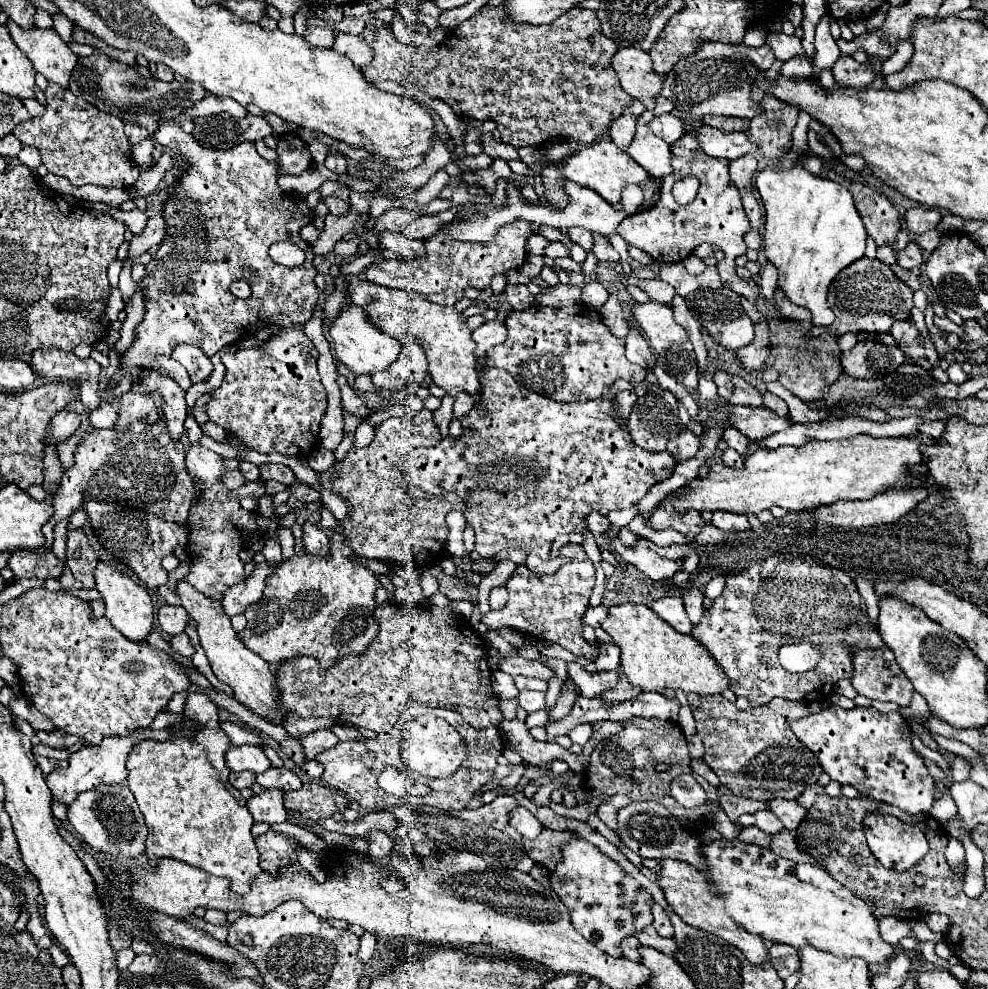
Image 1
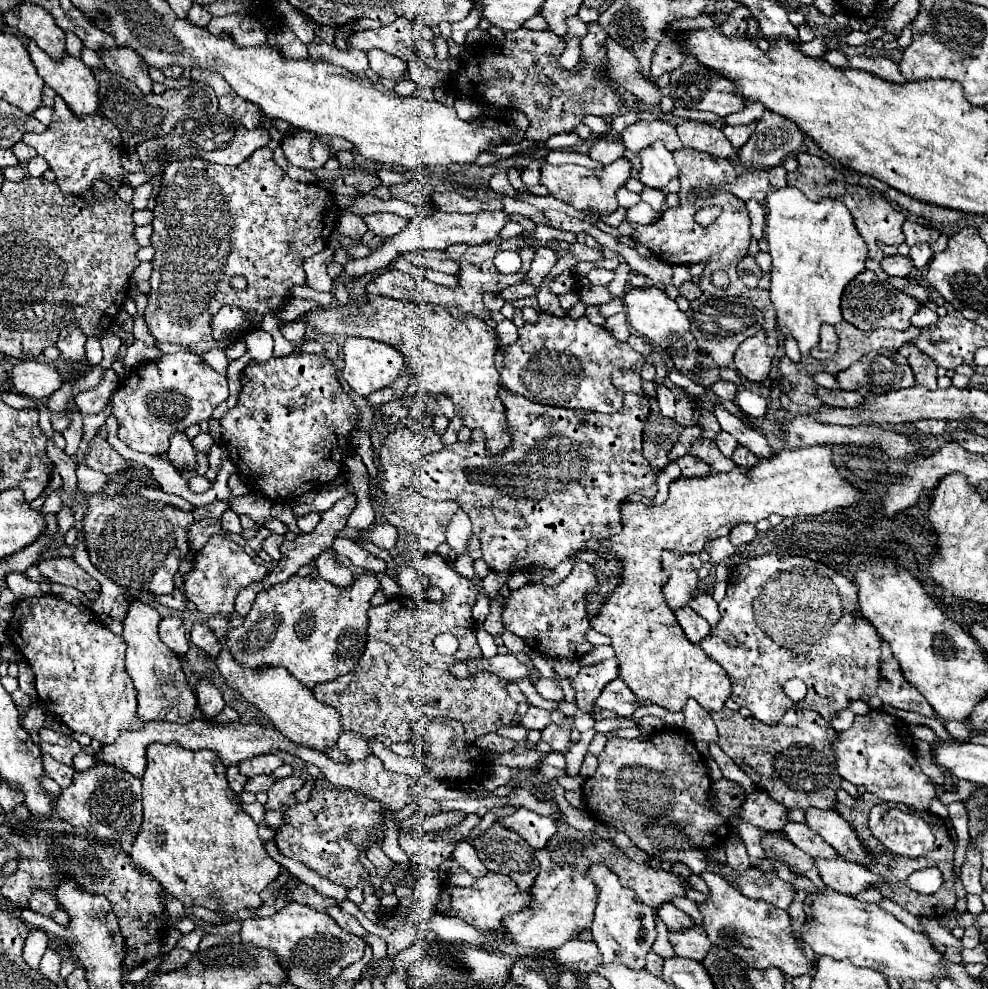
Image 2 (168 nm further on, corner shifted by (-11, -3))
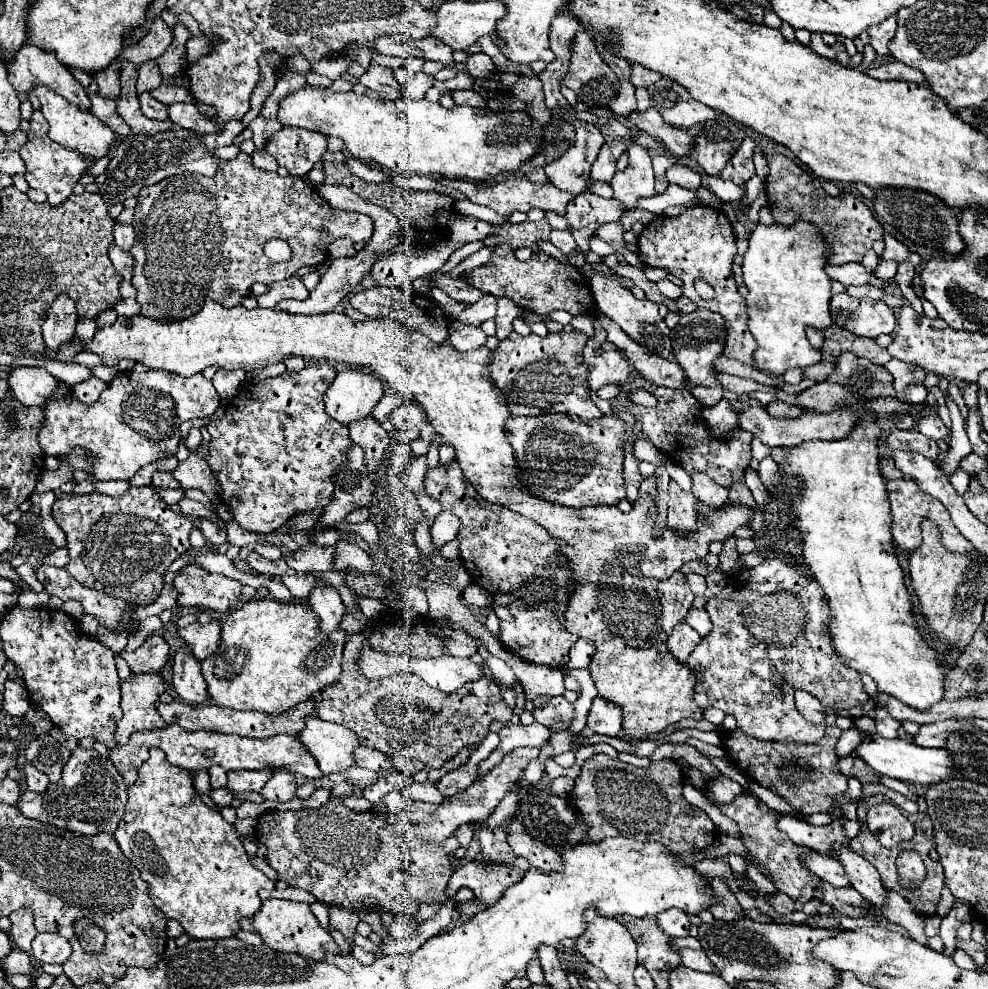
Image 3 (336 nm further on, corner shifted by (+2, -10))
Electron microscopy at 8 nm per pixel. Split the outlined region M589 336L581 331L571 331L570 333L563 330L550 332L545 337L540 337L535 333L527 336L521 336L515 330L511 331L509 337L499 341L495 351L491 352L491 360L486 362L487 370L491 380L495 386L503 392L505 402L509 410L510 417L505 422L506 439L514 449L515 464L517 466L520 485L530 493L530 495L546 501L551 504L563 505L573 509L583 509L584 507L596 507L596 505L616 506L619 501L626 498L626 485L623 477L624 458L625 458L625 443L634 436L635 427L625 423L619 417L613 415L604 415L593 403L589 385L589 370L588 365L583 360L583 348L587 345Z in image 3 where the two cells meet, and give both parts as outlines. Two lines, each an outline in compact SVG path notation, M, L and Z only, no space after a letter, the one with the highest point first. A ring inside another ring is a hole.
M515 330L511 331L509 337L502 339L499 341L499 344L495 351L491 352L491 360L486 362L487 370L490 374L491 380L495 383L495 386L503 392L505 396L505 402L507 402L507 407L509 410L510 416L539 416L544 414L565 414L565 415L574 415L580 417L581 419L588 420L601 420L604 413L597 408L597 405L593 403L593 399L591 399L590 393L590 385L589 385L589 370L588 365L583 360L583 348L587 345L587 341L589 340L589 336L585 335L585 333L581 333L581 331L571 331L570 333L565 332L563 330L550 332L545 335L545 337L540 337L535 333L531 333L527 336L521 336L516 333Z
M565 414L510 416L505 422L505 430L506 439L514 449L520 485L537 499L573 509L583 509L596 505L616 506L619 501L626 498L623 477L626 453L623 448L634 436L635 427L619 417L603 414L601 420L588 420Z

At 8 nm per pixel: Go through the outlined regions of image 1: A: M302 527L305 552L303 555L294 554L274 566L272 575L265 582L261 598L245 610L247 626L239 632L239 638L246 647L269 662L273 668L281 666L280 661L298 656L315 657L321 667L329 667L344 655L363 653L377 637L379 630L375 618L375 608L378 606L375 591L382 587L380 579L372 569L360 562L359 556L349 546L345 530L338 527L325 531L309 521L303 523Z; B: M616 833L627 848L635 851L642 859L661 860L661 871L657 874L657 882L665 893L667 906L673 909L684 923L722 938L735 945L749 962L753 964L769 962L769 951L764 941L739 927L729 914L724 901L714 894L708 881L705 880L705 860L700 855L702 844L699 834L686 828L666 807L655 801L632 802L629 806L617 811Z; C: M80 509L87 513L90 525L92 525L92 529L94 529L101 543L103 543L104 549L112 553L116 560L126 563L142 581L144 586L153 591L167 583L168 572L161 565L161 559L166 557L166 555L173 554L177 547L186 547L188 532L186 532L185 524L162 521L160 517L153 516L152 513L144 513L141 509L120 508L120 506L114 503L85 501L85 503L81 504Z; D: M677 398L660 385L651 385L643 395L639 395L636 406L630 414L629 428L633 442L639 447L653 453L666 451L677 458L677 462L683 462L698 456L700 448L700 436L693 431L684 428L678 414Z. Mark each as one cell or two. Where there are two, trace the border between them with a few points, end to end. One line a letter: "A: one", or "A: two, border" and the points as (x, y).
A: two, border (329, 531), (329, 551), (327, 555), (322, 556), (305, 550)
B: two, border (659, 859), (661, 857), (670, 857), (682, 860), (703, 872)
C: one
D: two, border (683, 427), (666, 444), (666, 449)

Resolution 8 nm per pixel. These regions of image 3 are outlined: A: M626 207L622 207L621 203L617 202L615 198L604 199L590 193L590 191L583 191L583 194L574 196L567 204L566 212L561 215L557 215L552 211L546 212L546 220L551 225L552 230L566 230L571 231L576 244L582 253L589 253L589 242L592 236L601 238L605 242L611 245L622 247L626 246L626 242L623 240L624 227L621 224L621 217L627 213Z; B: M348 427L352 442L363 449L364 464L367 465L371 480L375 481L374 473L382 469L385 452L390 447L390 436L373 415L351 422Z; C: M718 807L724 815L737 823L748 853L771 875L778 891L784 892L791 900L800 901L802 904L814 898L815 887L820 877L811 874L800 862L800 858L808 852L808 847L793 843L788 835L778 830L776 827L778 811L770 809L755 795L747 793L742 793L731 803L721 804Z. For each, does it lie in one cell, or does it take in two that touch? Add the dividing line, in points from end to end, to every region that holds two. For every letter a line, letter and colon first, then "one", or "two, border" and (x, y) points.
A: two, border (619, 221), (614, 220), (604, 223), (595, 234)
B: one
C: one

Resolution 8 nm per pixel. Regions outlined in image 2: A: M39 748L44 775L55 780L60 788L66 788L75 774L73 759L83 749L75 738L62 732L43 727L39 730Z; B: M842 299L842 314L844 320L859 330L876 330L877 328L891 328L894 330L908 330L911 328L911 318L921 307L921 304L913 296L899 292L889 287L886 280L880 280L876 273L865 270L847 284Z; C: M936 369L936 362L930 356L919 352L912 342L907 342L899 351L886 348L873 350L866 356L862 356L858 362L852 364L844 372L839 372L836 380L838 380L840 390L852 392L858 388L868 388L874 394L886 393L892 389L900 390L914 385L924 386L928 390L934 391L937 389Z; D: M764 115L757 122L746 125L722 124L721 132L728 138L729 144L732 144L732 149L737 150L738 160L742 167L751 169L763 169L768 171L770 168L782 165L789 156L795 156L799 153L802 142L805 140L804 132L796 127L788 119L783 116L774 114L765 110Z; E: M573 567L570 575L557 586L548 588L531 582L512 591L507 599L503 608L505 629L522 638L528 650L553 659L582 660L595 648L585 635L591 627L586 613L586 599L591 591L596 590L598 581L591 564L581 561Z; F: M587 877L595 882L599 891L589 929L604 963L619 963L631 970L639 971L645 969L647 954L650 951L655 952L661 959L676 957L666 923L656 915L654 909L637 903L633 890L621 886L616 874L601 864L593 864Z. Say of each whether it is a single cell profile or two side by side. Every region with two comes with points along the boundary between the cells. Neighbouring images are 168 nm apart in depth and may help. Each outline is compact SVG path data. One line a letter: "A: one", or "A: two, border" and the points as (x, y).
A: two, border (41, 753), (48, 753), (57, 761), (72, 767)
B: one
C: two, border (899, 350), (899, 353), (904, 357), (911, 369), (915, 384)
D: two, border (757, 122), (755, 129), (739, 151)
E: one
F: two, border (657, 915), (654, 918), (656, 934), (651, 943), (651, 950)

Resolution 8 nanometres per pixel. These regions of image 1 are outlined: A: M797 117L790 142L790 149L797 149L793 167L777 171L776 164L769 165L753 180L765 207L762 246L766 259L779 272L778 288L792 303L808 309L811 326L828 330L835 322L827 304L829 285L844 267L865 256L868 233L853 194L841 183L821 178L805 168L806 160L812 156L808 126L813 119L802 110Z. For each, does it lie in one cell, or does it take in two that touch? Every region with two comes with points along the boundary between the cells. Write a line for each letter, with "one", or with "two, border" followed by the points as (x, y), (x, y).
A: one

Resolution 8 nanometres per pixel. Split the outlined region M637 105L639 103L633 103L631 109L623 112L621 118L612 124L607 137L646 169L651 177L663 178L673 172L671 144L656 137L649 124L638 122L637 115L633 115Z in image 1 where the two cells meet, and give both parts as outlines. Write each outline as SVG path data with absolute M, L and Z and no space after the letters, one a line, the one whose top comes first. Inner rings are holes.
M633 103L631 109L627 109L627 111L623 112L621 118L612 124L607 134L607 137L611 138L613 143L620 146L620 149L623 151L626 151L633 142L636 125L639 124L637 115L633 115L637 105L639 105L639 103Z
M649 124L636 125L635 137L626 152L655 179L673 172L671 144L663 141L661 137L656 137Z

